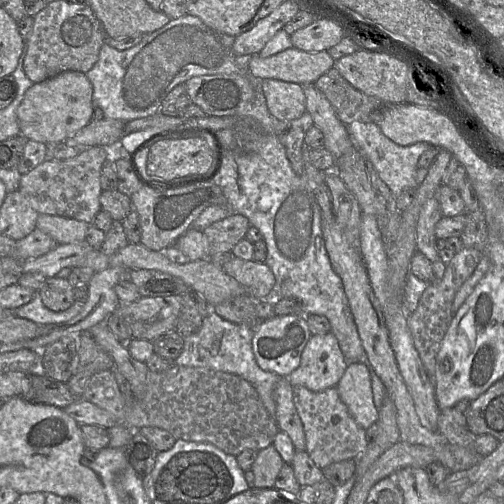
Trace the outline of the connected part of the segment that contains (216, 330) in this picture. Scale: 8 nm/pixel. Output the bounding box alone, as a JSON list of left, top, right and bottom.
[174,311,281,419]

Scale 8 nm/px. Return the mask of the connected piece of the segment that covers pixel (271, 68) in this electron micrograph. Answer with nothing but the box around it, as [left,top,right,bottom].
[248,47,334,86]

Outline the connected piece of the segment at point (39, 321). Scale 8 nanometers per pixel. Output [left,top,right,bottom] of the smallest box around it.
[14,294,84,326]

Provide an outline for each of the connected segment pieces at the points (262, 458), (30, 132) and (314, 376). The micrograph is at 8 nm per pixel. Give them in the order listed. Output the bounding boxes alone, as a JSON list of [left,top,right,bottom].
[[251,445,285,489],[17,71,93,146],[286,331,348,392]]

